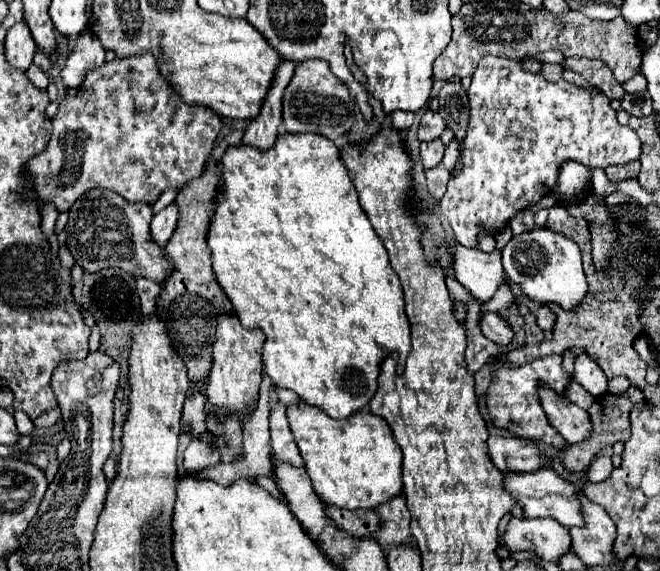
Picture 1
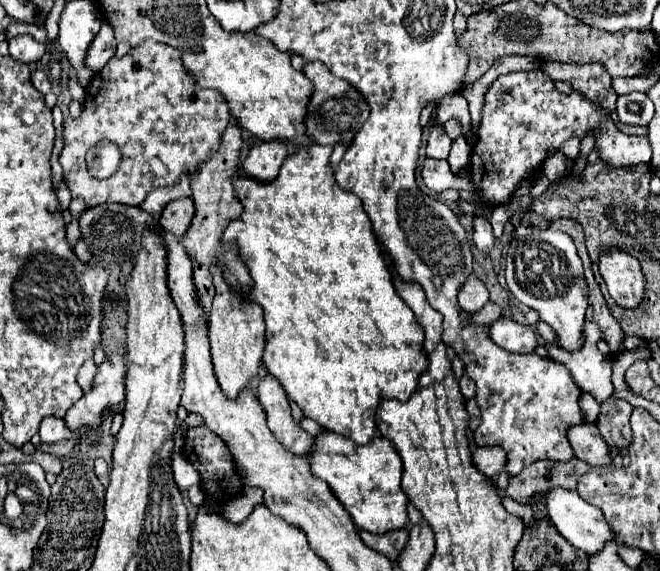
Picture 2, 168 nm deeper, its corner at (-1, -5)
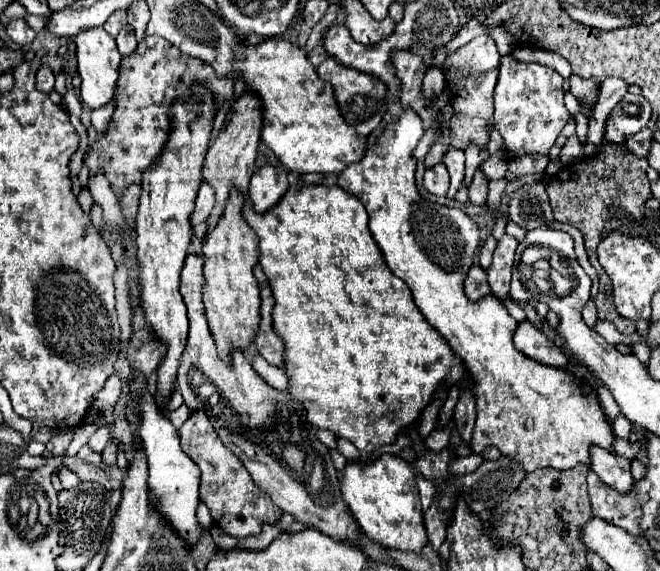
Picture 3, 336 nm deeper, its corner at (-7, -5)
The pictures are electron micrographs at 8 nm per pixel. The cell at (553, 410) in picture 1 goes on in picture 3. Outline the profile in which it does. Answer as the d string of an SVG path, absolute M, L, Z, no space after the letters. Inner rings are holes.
M591 446L591 470L611 488L627 492L633 486L633 476L629 470L629 460L605 450L601 446Z

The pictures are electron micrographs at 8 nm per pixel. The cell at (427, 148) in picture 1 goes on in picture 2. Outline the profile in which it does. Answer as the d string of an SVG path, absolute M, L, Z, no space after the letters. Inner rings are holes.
M425 158L423 170L421 170L423 182L427 188L435 190L437 194L447 189L466 190L473 192L475 186L469 177L457 177L451 174L447 160L433 160L433 158Z

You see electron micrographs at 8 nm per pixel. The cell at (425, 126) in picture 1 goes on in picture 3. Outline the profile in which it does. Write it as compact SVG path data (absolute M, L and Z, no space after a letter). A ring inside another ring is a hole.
M449 148L443 156L443 164L447 166L449 170L449 176L451 176L451 188L449 188L449 194L447 198L455 198L461 182L463 182L463 174L465 174L465 156L463 156L463 150L459 148Z

